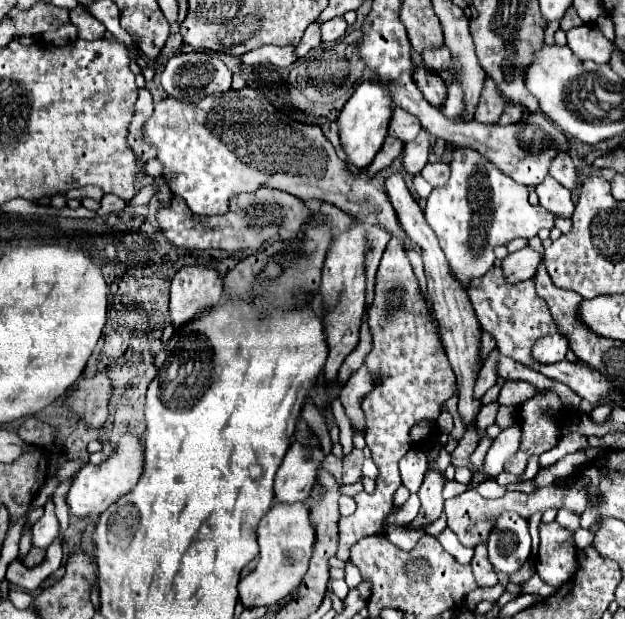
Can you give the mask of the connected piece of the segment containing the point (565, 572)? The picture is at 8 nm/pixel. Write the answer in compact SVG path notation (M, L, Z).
M558 522L540 524L540 554L536 570L542 580L558 588L574 574L576 566L574 532L562 528Z

